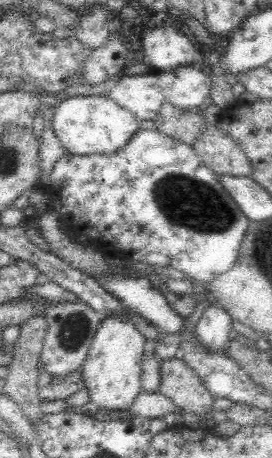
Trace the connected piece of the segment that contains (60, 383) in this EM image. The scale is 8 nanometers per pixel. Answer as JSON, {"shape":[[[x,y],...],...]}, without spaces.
{"shape":[[[40,363],[38,371],[38,392],[42,401],[65,400],[84,389],[82,371],[72,372],[66,377],[55,377],[43,369],[43,363]]]}

